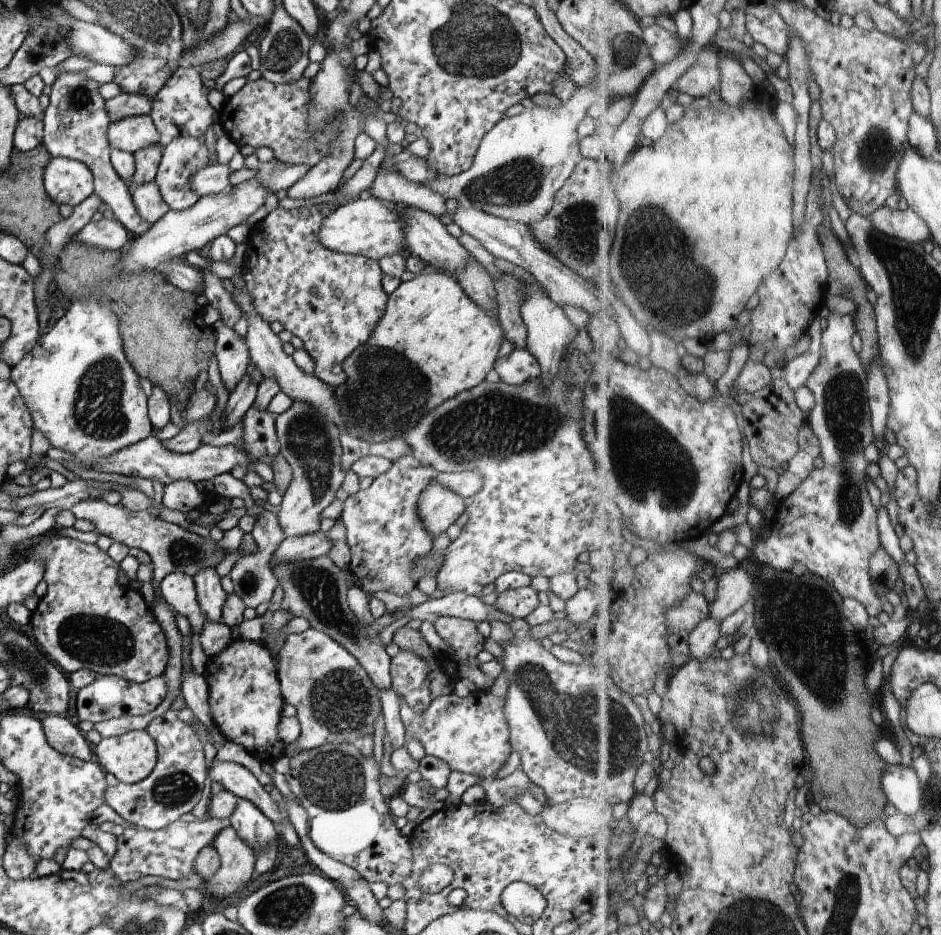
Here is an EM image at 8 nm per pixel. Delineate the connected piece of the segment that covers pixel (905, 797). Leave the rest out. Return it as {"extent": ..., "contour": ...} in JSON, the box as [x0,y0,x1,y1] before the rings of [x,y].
{"extent":[885,765,923,815],"contour":[[[891,765],[885,776],[885,788],[899,811],[914,815],[921,809],[923,800],[919,792],[918,770],[914,766]]]}

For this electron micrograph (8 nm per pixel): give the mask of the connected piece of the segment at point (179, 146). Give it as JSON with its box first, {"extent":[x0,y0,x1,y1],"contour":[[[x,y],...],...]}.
{"extent":[154,136,217,211],"contour":[[[179,136],[167,140],[161,152],[161,161],[154,181],[170,209],[181,211],[190,208],[198,200],[197,192],[190,186],[190,178],[216,160],[217,158],[213,161],[203,139]]]}

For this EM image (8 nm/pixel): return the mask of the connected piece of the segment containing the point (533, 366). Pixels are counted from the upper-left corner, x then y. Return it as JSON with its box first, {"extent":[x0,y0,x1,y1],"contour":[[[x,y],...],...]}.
{"extent":[493,349,539,385],"contour":[[[512,349],[510,355],[500,358],[493,366],[502,381],[509,385],[522,385],[539,378],[539,362],[527,349]]]}

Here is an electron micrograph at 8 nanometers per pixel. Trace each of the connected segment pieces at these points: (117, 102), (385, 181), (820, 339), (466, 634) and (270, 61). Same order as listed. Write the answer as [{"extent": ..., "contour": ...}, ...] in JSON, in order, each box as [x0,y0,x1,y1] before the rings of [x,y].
[{"extent":[106,91,153,122],"contour":[[[122,91],[106,101],[110,122],[128,117],[149,115],[153,99],[149,96]]]},{"extent":[359,171,446,218],"contour":[[[395,171],[380,173],[372,186],[360,193],[359,198],[368,196],[404,203],[438,218],[446,210],[446,199],[440,193],[434,192],[422,183],[408,180]]]},{"extent":[784,318,824,390],"contour":[[[821,318],[815,320],[808,328],[811,337],[809,350],[796,357],[784,367],[785,379],[793,389],[798,390],[802,386],[808,386],[812,375],[818,370],[824,358],[824,326]]]},{"extent":[433,616,494,690],"contour":[[[440,616],[433,623],[439,636],[452,647],[450,654],[442,654],[441,665],[444,672],[455,681],[468,678],[478,690],[490,690],[494,681],[480,670],[476,656],[483,650],[484,637],[473,620],[459,616]]]},{"extent":[260,8,314,83],"contour":[[[275,8],[269,18],[268,33],[260,42],[260,66],[262,77],[273,83],[292,83],[300,80],[308,66],[308,51],[314,43],[313,38],[302,25],[284,8]]]}]

